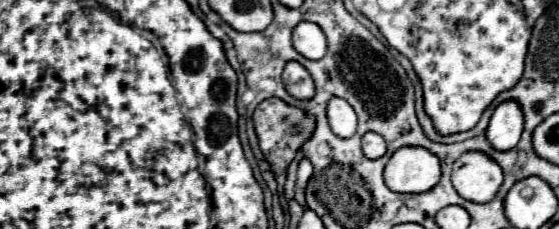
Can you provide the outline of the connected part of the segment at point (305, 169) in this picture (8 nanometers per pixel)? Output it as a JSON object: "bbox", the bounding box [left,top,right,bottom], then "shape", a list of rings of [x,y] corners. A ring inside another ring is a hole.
{"bbox":[295,158,313,206],"shape":[[[303,158],[299,162],[299,172],[297,172],[297,194],[295,194],[295,200],[305,206],[305,186],[307,186],[307,180],[311,178],[313,174],[313,166],[307,158]]]}

